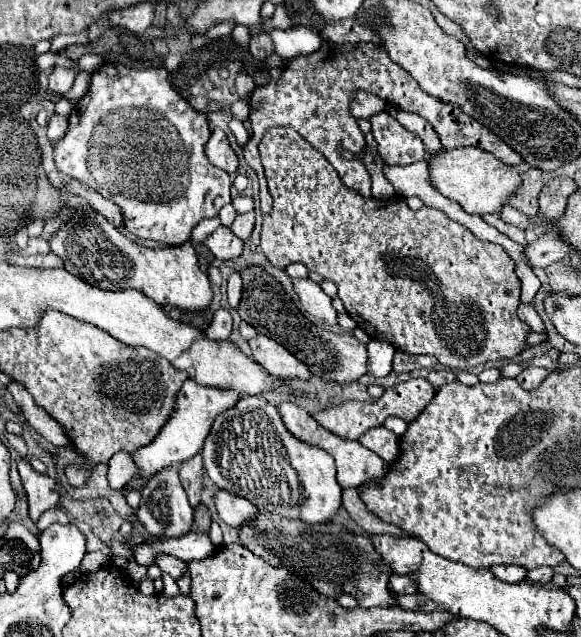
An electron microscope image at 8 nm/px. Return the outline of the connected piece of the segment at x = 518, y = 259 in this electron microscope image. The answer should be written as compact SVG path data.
M515 242L515 248L509 252L509 256L513 258L513 262L515 262L515 272L517 272L519 280L521 280L521 302L527 304L527 302L531 302L531 300L535 298L535 294L537 294L541 282L539 282L539 278L533 274L533 270L531 270L531 266L529 266L529 262L527 262L527 258L525 258L523 252L525 252L523 246L519 246L519 244Z

